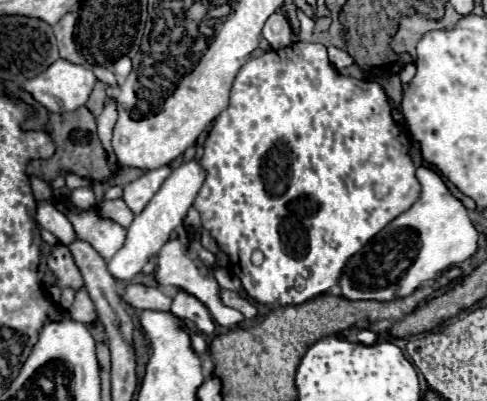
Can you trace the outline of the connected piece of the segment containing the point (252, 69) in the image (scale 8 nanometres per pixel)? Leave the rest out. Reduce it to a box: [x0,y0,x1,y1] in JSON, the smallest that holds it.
[193,41,421,305]

